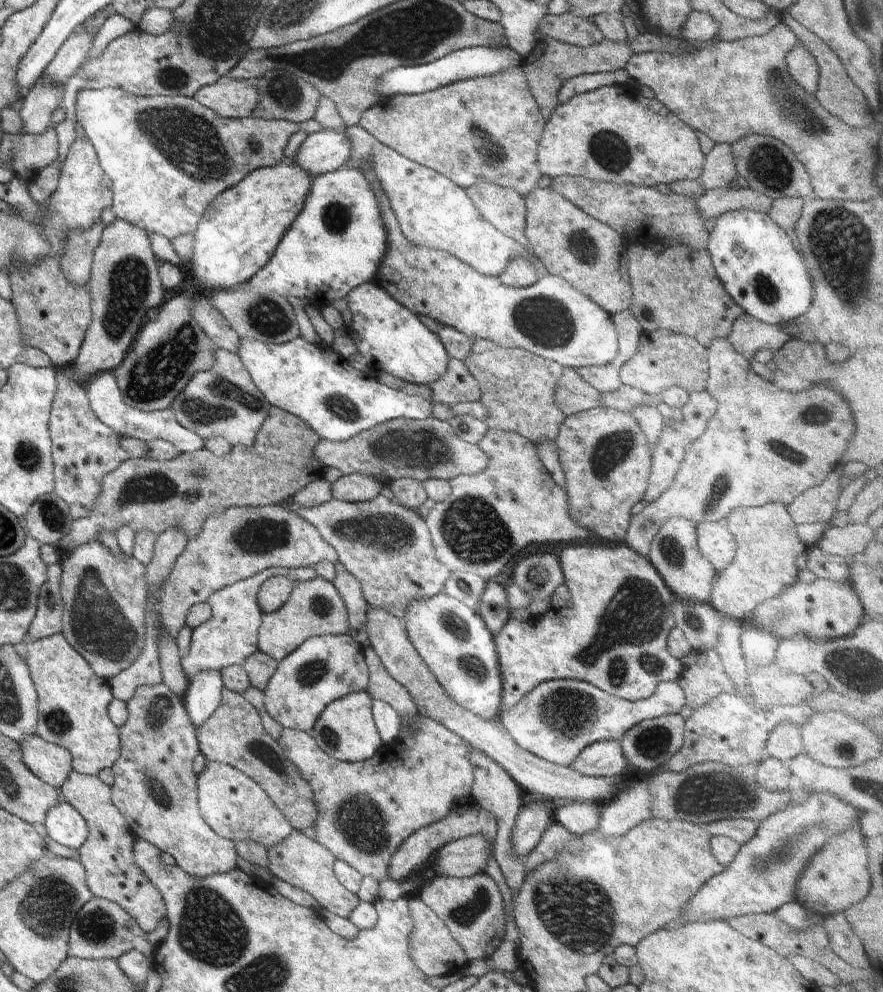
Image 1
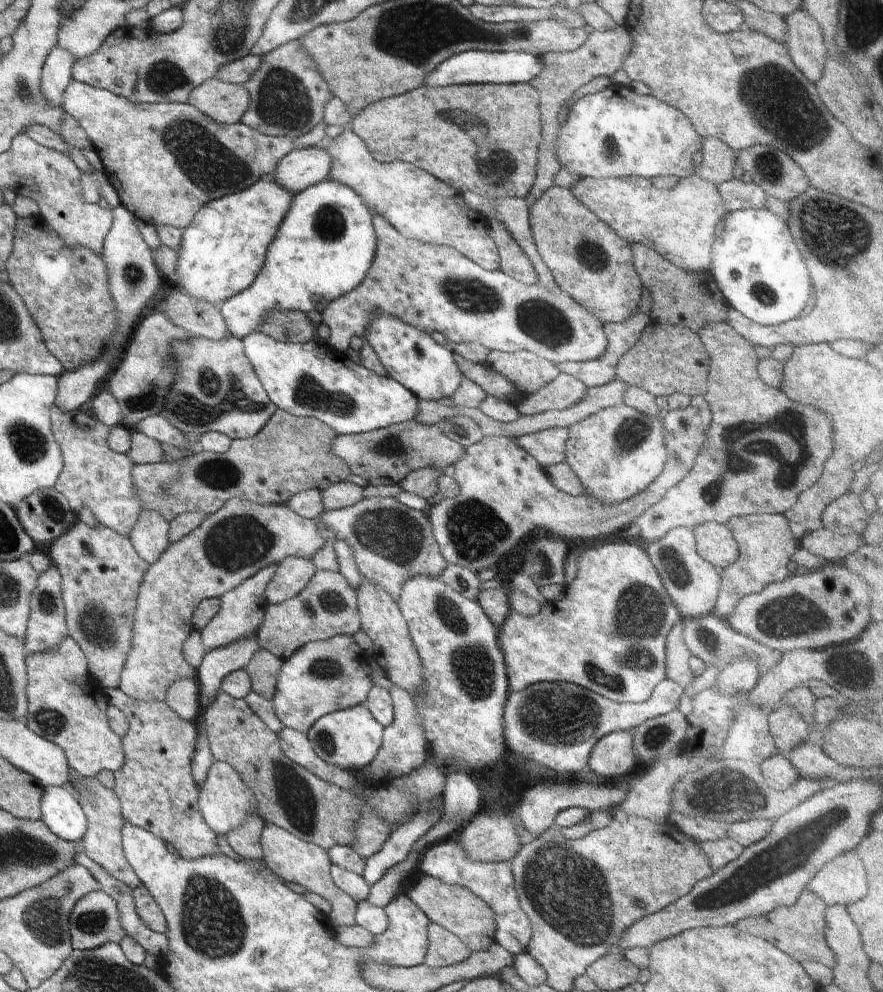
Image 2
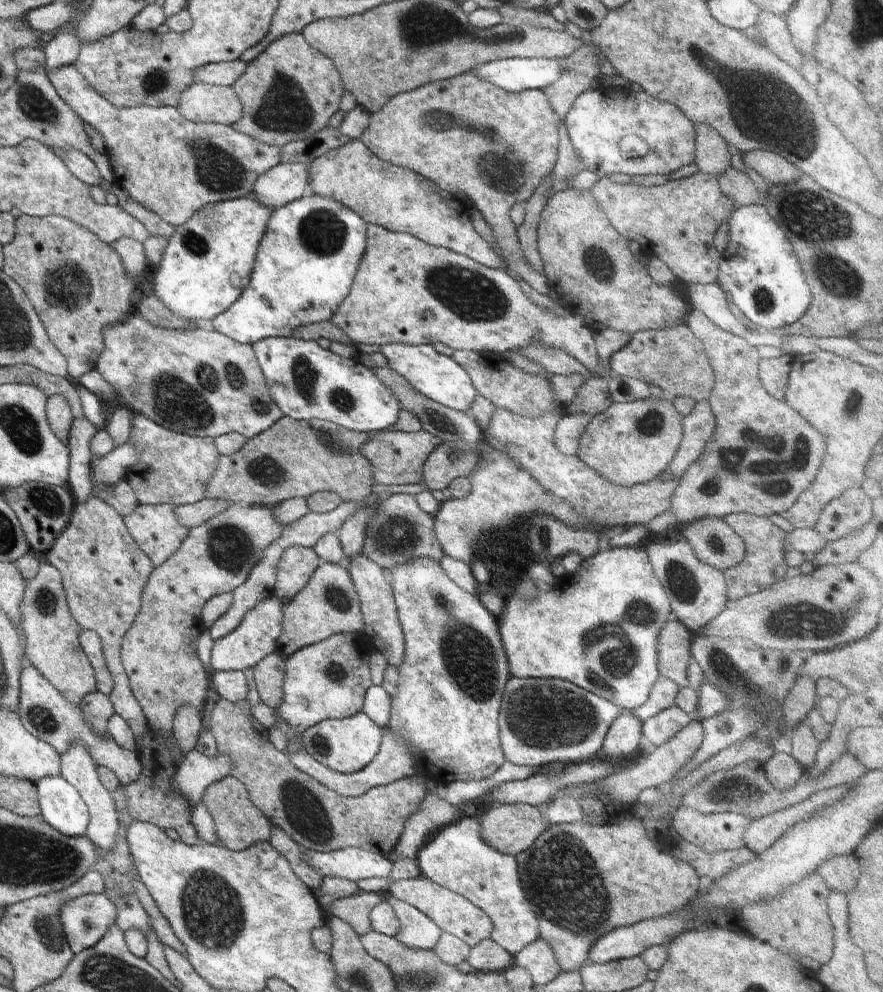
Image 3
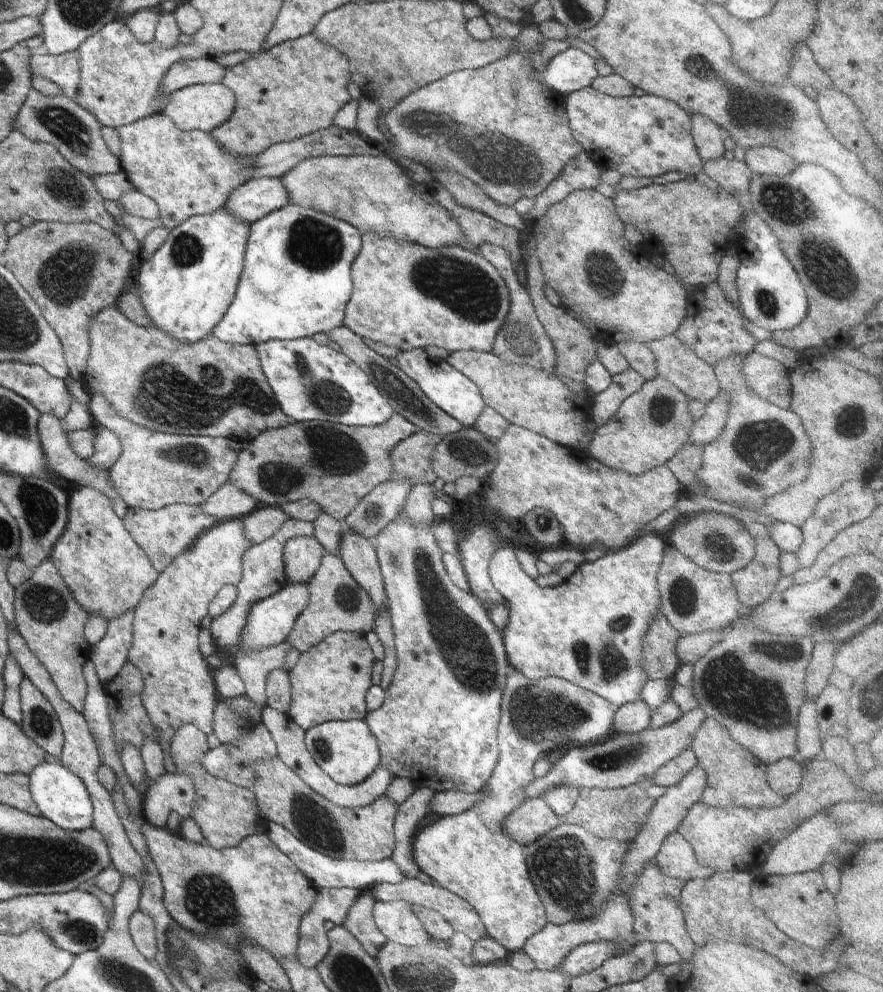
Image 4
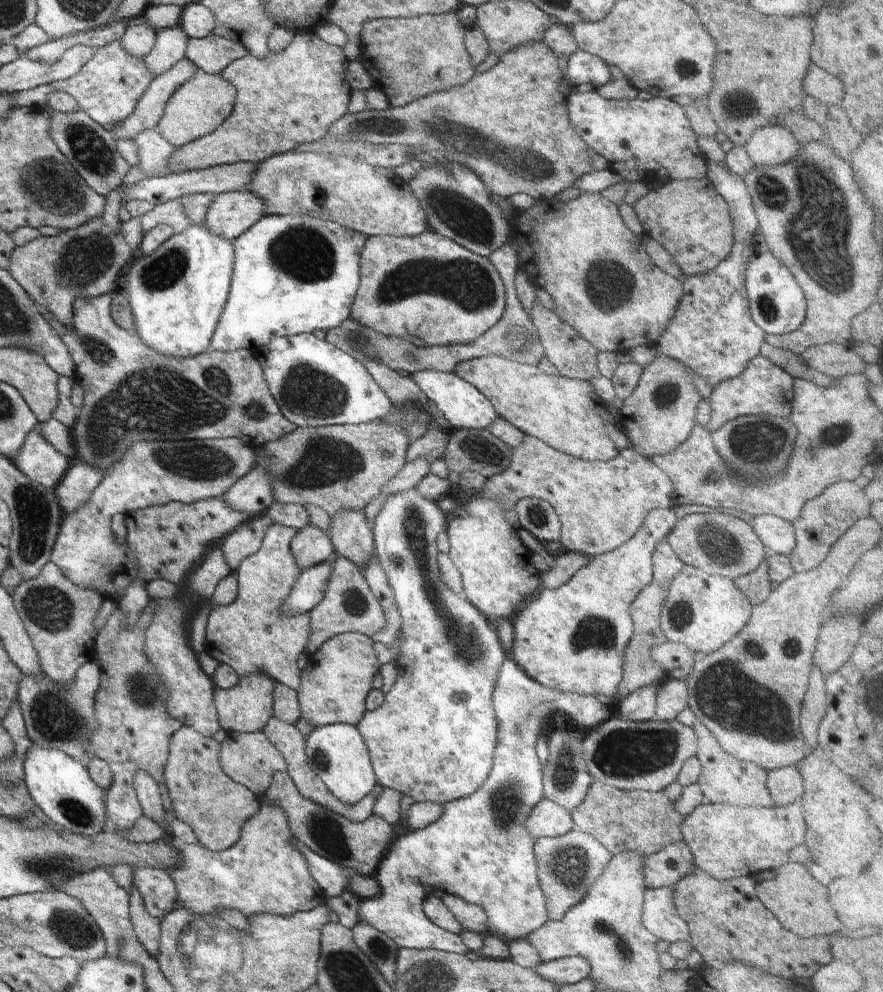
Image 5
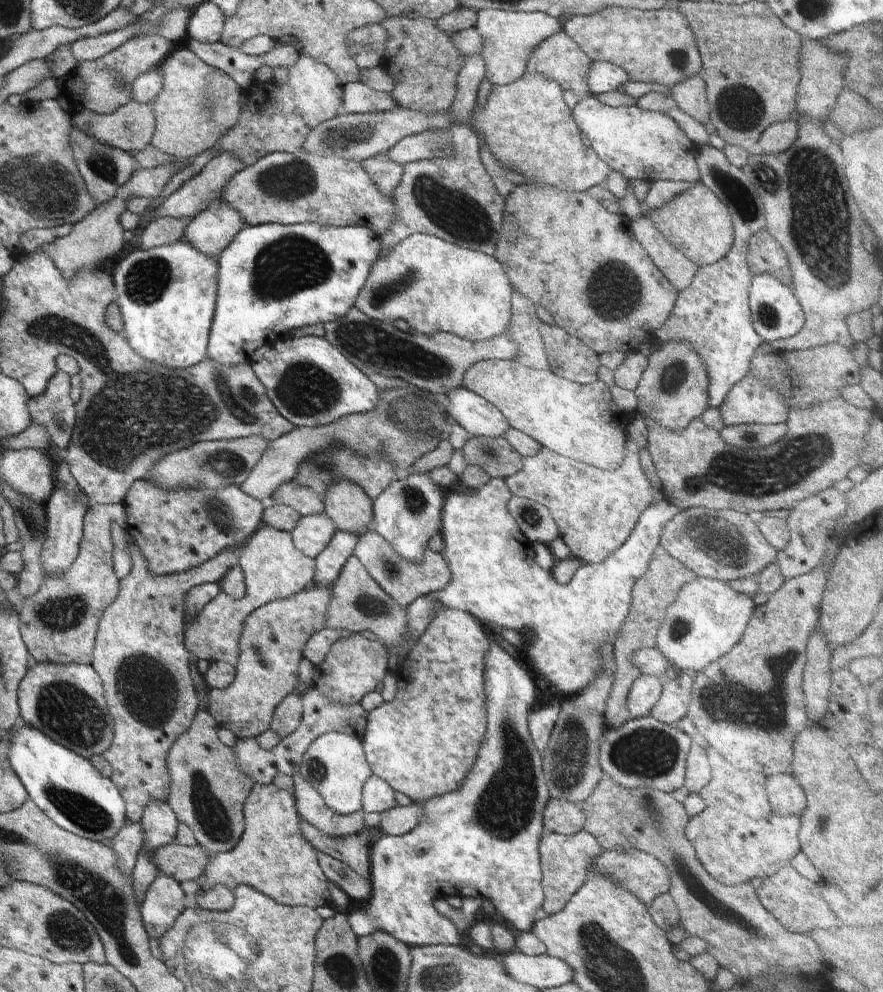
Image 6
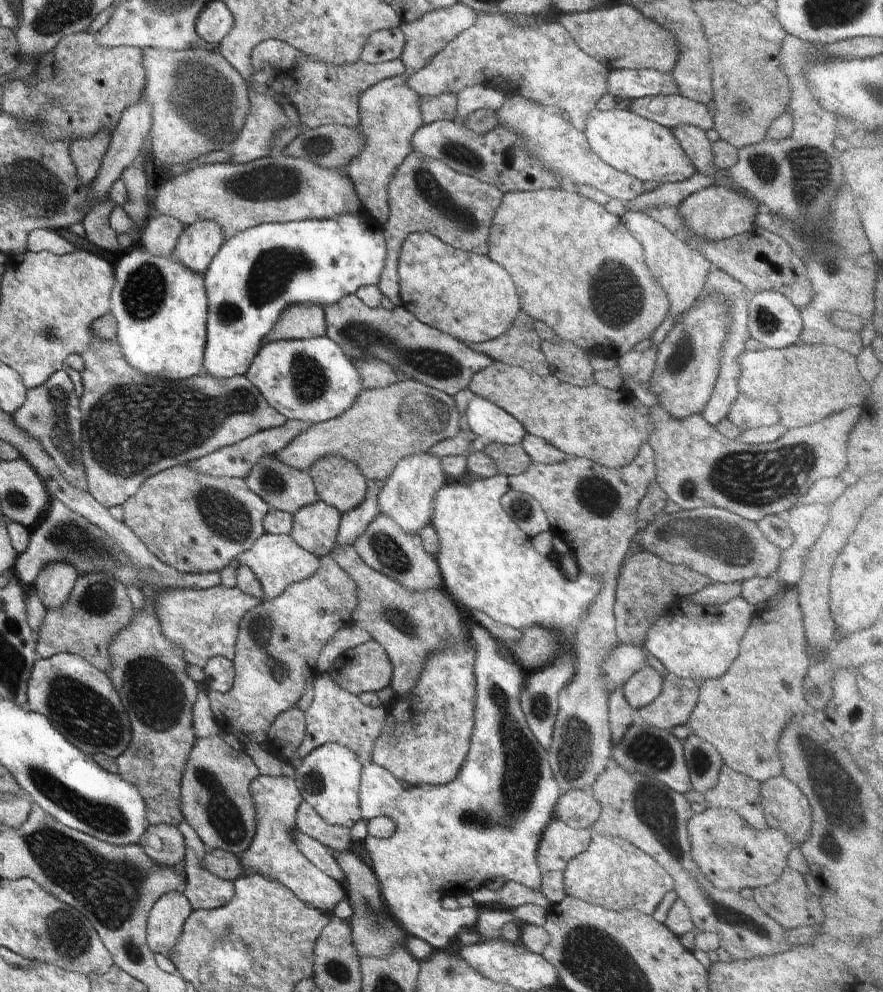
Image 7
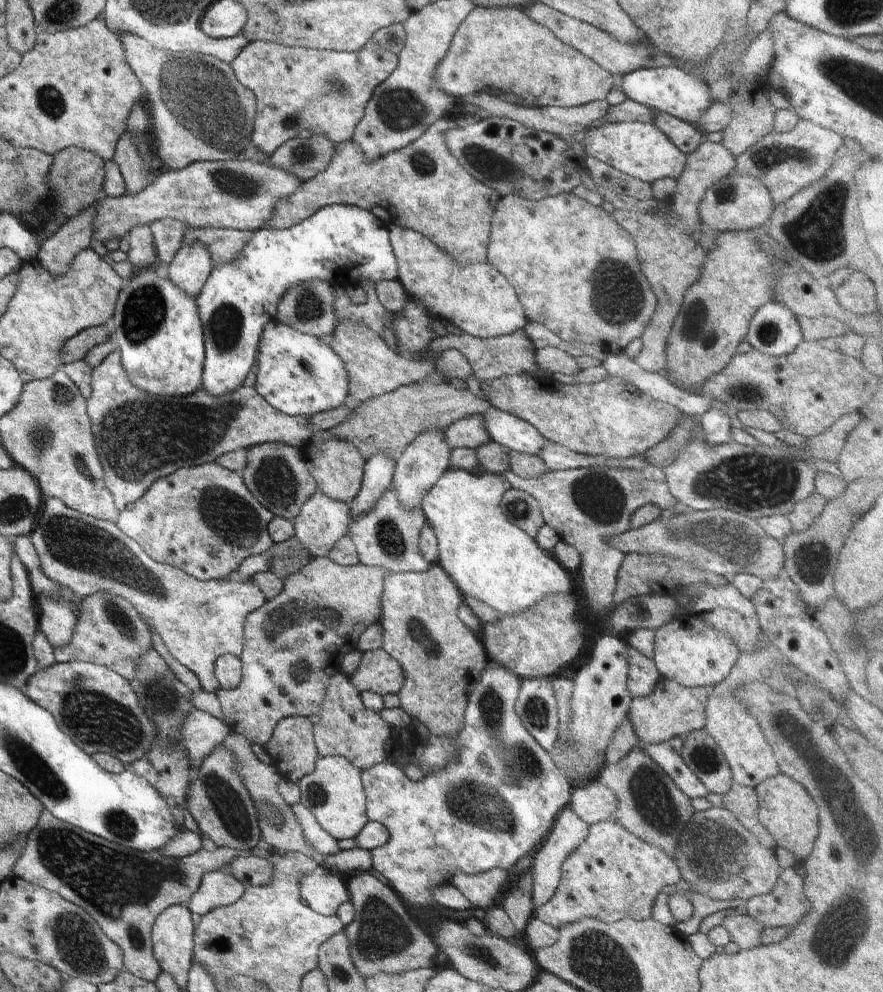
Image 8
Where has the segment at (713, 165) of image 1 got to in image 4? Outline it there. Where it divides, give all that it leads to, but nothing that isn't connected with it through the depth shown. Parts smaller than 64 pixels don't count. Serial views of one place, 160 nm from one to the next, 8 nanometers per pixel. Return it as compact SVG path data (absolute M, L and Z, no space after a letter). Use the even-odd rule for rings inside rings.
M700 113L690 114L691 133L700 158L704 161L720 158L724 152L726 134L713 120Z

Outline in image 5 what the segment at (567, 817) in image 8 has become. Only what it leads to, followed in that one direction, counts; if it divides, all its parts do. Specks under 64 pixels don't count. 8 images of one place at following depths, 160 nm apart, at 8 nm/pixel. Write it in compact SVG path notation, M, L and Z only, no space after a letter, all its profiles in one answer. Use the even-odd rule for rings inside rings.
M576 828L559 837L536 839L533 851L540 888L546 897L547 916L553 921L562 918L568 909L581 902L613 857L599 840Z

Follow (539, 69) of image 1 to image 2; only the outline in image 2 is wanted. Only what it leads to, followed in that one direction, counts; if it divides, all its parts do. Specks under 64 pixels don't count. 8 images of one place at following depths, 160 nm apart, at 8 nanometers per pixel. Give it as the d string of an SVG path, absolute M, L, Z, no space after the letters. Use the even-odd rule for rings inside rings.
M618 26L616 29L592 32L588 35L586 42L576 50L563 53L549 52L538 57L543 66L542 70L529 83L533 85L539 94L541 127L543 131L542 140L539 144L539 159L535 183L528 197L525 198L529 210L535 200L538 200L549 188L556 186L554 184L554 177L561 168L560 161L556 156L556 145L560 128L557 116L561 108L571 100L571 96L578 88L588 84L590 80L594 80L598 76L611 77L614 72L620 70L622 68L622 61L630 52L632 45L626 28Z

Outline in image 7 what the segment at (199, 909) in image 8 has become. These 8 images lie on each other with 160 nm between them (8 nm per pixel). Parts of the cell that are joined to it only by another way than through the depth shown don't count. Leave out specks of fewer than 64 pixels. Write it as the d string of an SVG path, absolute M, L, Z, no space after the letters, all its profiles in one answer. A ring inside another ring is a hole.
M182 820L178 830L185 838L185 859L182 862L186 870L186 888L182 894L188 899L192 910L219 909L228 904L235 895L235 886L232 881L220 879L203 867L205 856L213 848L204 844L198 833Z

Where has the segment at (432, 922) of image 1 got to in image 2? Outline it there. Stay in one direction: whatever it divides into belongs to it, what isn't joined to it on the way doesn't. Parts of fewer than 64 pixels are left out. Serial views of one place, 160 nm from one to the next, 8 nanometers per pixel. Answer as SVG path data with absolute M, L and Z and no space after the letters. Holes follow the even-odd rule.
M436 923L428 925L429 945L424 965L430 968L447 967L465 961L471 950L449 930Z

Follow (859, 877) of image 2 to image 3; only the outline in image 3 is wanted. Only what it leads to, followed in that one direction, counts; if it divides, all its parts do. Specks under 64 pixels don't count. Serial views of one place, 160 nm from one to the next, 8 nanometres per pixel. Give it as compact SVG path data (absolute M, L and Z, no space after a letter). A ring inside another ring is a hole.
M834 856L830 860L826 860L818 872L822 874L822 878L828 882L830 890L840 890L840 892L848 892L856 886L858 882L858 870L860 866L856 864L854 856Z

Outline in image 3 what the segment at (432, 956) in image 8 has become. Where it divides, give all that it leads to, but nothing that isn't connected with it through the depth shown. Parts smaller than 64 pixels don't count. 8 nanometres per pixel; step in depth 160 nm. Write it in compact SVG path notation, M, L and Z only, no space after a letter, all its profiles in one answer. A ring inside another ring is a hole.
M218 699L213 706L212 724L209 731L217 744L217 752L228 755L231 758L230 776L237 778L249 792L252 804L271 822L272 826L282 829L290 835L290 838L309 851L329 853L346 847L356 847L368 852L380 853L387 856L396 846L400 838L404 821L423 802L426 794L425 782L434 773L419 772L414 777L406 777L383 787L371 788L362 796L341 797L333 790L326 788L305 772L292 766L288 757L280 752L269 738L269 729L264 728L254 717L249 702L230 702L226 699Z

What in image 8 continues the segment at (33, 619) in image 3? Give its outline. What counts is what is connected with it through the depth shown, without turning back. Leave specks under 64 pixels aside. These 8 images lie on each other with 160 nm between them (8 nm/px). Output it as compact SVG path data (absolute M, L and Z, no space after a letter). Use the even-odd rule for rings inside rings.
M96 593L80 598L81 612L76 613L75 632L67 645L54 649L56 663L84 661L102 665L131 681L136 676L137 663L152 649L150 629L138 611L127 600L108 593Z

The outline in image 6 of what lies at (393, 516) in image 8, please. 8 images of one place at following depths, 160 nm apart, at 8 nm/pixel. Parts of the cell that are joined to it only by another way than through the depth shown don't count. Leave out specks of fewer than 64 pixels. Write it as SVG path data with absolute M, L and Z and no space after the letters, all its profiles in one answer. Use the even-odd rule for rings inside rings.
M369 527L358 537L353 555L360 560L368 574L385 590L385 593L401 607L408 606L415 598L441 591L446 588L451 579L450 569L440 553L426 548L421 563L413 563L397 555L392 545L385 541L385 538L379 535L373 527Z

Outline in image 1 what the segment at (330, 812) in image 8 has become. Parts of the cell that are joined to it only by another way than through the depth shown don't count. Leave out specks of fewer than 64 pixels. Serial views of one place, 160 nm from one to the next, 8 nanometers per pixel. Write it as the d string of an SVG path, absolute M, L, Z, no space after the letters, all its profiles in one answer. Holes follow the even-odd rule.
M366 692L350 693L332 701L322 711L308 733L328 756L345 763L362 762L380 756L384 742L377 731L373 714L373 698Z

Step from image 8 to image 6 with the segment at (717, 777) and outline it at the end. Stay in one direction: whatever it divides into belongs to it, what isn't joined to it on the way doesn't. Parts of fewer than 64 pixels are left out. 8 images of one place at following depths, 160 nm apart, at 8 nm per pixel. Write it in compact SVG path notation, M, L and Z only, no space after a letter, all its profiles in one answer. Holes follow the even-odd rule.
M695 737L691 741L690 754L687 756L685 787L690 793L698 793L711 780L711 766L706 749L700 744L700 739Z

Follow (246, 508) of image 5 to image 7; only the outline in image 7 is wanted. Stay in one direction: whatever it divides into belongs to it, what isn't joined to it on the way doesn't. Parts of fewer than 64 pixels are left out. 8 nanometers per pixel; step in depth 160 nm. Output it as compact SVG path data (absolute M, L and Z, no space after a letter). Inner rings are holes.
M406 378L404 382L401 379L387 387L364 389L346 412L332 420L312 424L275 456L286 466L308 472L315 460L326 455L340 455L357 464L367 480L386 480L399 459L414 453L426 452L441 440L456 436L461 431L460 417L454 397L417 380Z

